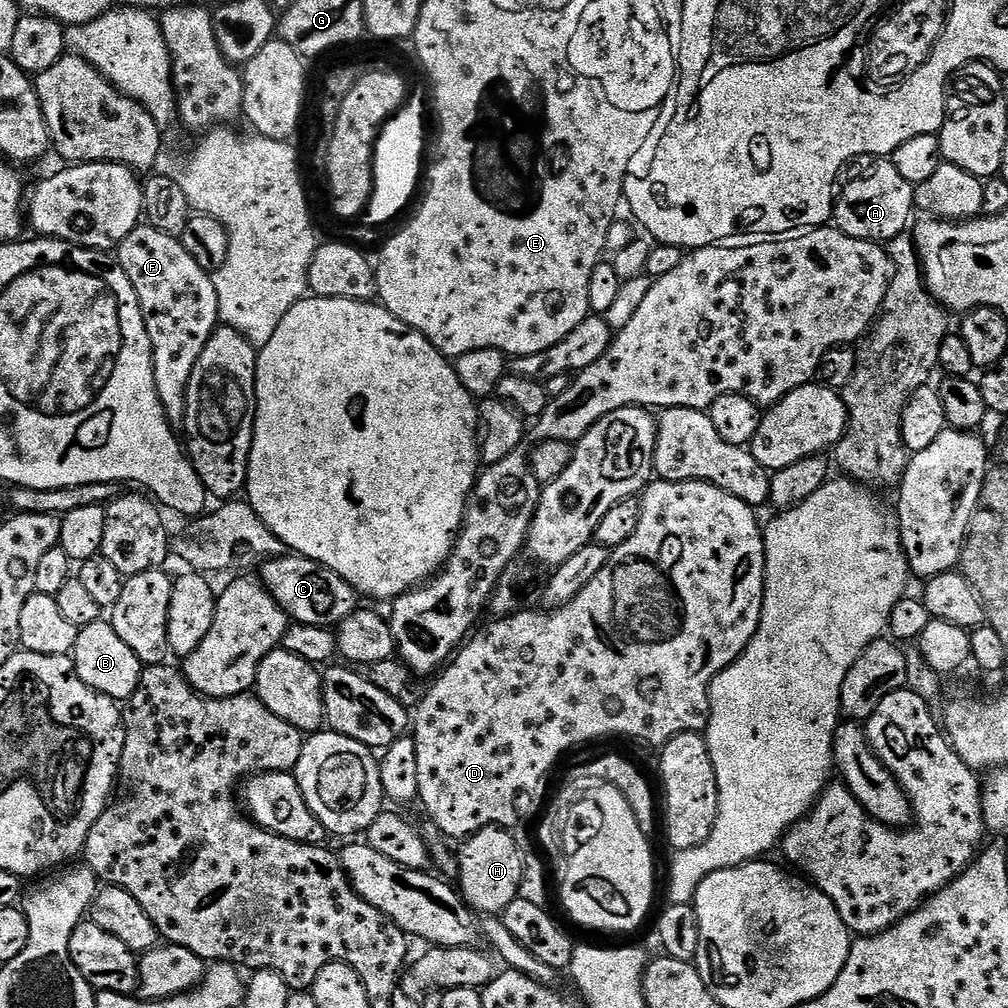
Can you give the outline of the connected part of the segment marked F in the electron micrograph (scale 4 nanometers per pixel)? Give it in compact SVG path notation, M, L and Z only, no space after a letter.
M147 222L141 223L115 249L115 259L122 266L126 278L130 278L130 286L134 286L134 294L138 294L138 302L142 310L142 318L146 322L146 334L150 334L152 361L154 362L154 386L158 390L158 398L162 402L162 410L167 414L173 429L180 430L184 426L186 414L186 394L190 374L194 374L194 362L202 350L206 350L206 342L210 342L212 333L220 324L218 310L218 294L210 273L202 270L180 239L170 234L162 234L162 230L154 230Z

